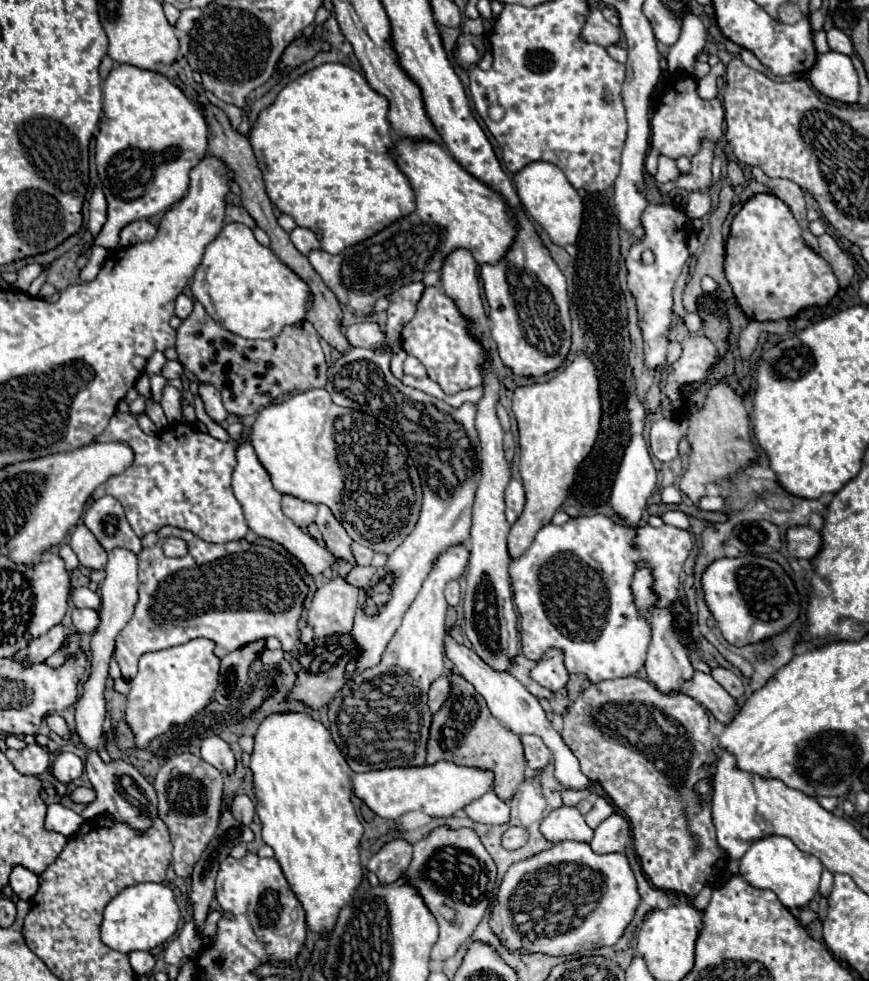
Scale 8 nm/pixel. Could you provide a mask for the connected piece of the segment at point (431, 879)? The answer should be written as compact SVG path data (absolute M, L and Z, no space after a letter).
M435 828L427 838L413 846L413 860L401 876L407 878L423 898L429 912L437 918L439 940L431 950L431 960L437 962L451 958L459 946L471 938L473 930L495 900L497 868L481 840L477 840L477 834L469 832L469 828Z

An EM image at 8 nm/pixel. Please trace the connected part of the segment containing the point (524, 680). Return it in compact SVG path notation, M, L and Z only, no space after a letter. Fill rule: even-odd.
M517 654L515 658L511 658L511 664L509 664L509 672L531 692L531 694L535 694L537 698L551 698L553 694L549 692L549 690L545 690L545 688L541 688L537 682L533 682L531 678L529 678L529 668L533 668L533 660L529 660L529 658L525 658L525 656L521 656L521 654Z

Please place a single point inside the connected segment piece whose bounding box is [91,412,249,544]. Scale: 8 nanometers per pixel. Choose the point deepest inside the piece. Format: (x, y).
(189, 473)

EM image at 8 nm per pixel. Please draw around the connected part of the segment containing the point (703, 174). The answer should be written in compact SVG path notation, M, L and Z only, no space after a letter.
M705 142L701 146L701 152L691 158L691 172L687 176L681 176L685 180L681 180L683 186L679 186L679 188L685 188L685 190L707 190L707 188L711 188L711 162L713 162L713 152L715 152L715 146L711 142Z

